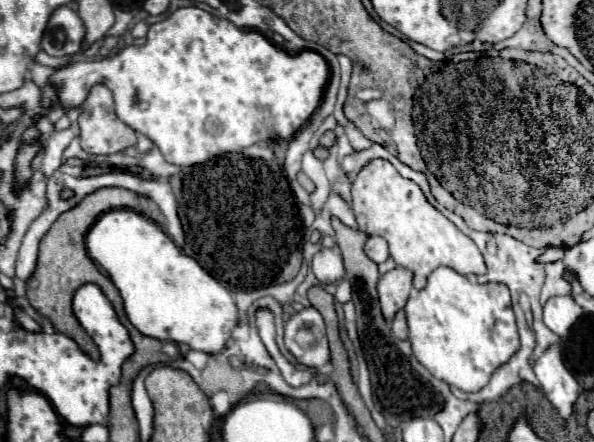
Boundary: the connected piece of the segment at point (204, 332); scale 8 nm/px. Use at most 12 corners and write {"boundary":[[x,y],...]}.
{"boundary":[[108,210],[86,250],[144,336],[206,354],[232,294],[154,220]]}

